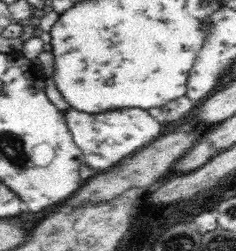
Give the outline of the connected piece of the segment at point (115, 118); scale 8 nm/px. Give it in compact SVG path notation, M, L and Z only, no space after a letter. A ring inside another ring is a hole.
M68 109L65 115L67 126L73 135L73 140L80 147L84 165L106 171L119 164L124 157L140 151L148 143L156 141L162 135L162 118L154 119L148 111L112 110L102 115L82 115L76 110Z

